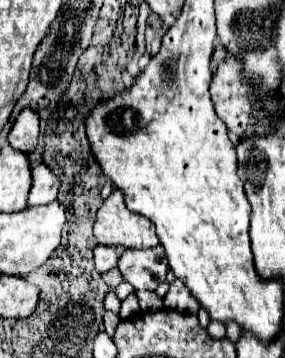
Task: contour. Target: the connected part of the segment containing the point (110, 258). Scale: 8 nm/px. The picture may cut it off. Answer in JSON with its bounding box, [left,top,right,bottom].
[94,244,124,272]

